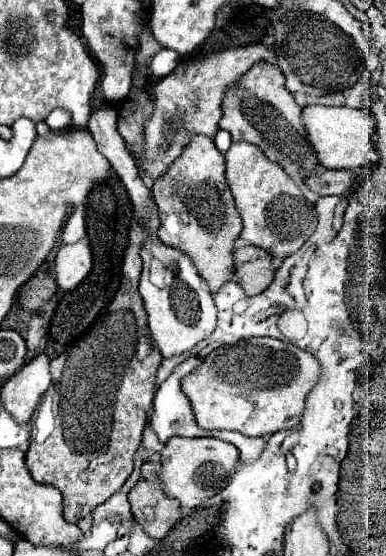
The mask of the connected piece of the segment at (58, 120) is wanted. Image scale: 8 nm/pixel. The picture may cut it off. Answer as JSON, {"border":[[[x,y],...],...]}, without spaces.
{"border":[[[55,109],[47,119],[45,123],[49,127],[69,127],[71,125],[71,115],[67,111],[61,111],[61,109]]]}

